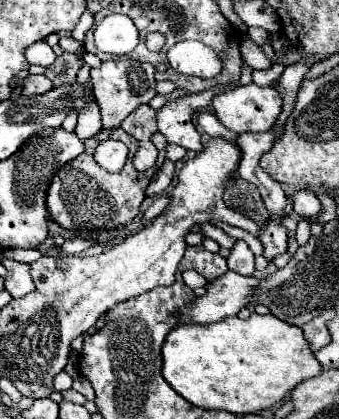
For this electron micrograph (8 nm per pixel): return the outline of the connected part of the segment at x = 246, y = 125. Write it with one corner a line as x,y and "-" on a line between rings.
257,84
237,86
237,88
229,90
229,92
217,94
211,104
213,104
215,114
221,120
221,124
227,126
229,130
237,132
237,134
241,134
241,132
265,132
265,130
269,130
277,122
281,110
283,110
283,98
281,98
281,94
275,88
271,88
271,86
261,88

